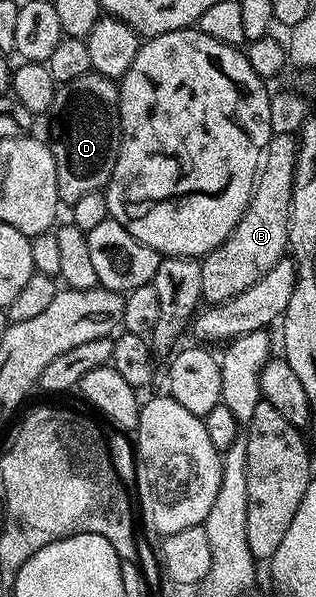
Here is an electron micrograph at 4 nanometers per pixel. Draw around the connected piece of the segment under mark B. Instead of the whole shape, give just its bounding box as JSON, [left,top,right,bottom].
[201,133,298,304]

